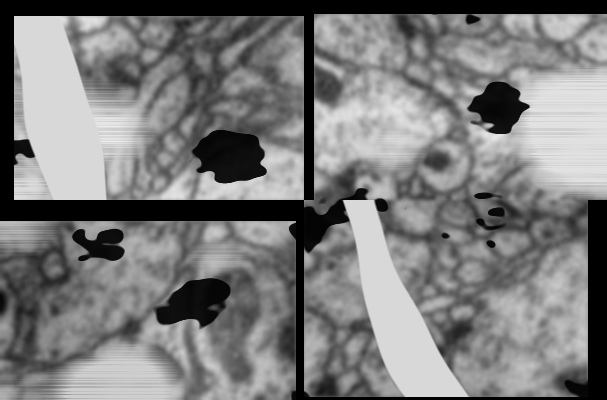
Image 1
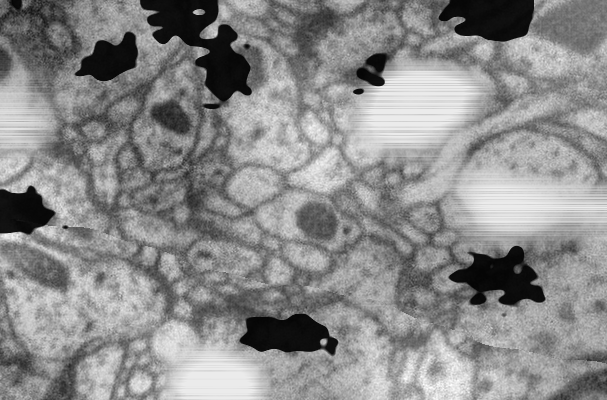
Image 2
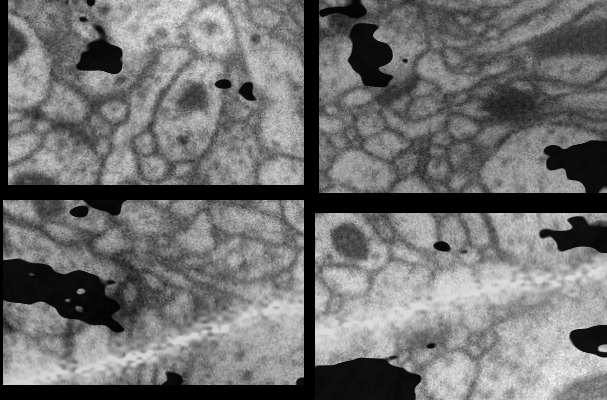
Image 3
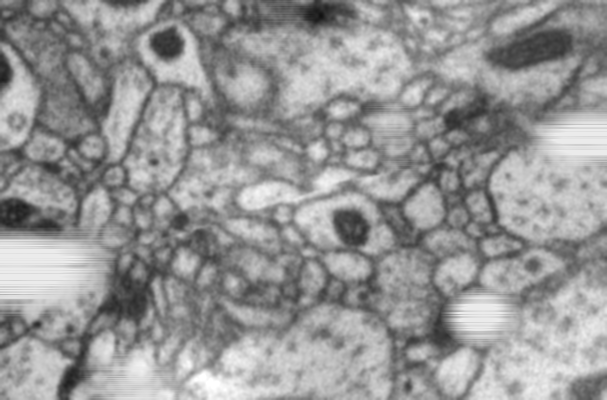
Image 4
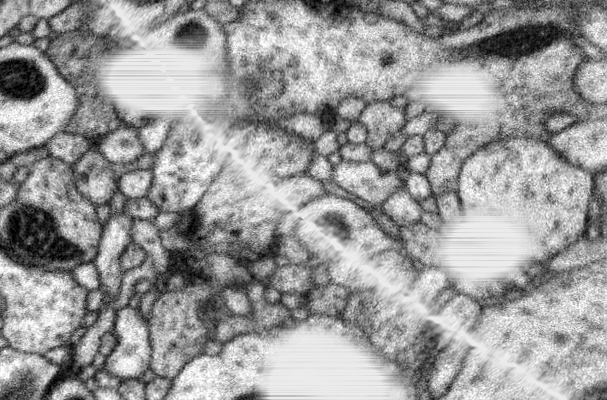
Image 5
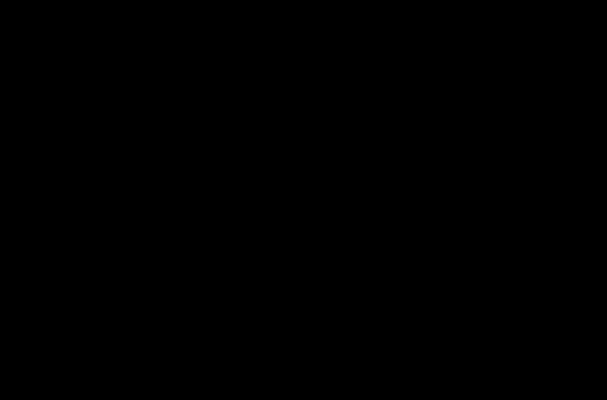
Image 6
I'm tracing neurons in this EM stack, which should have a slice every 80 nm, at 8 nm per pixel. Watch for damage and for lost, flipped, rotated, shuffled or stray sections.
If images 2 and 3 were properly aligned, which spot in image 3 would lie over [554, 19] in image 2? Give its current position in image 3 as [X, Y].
[588, 30]

